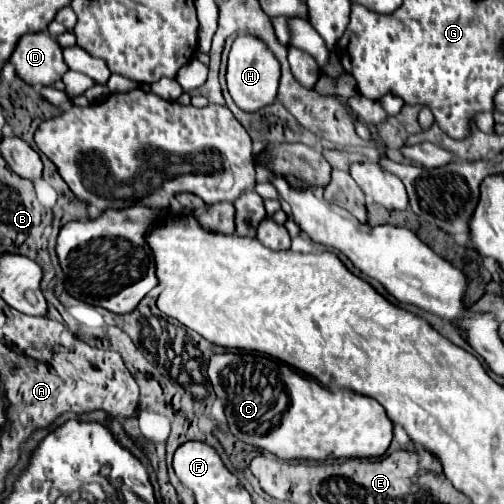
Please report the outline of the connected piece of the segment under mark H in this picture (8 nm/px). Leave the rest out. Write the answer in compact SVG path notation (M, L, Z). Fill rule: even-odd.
M237 36L227 62L227 86L231 98L241 110L257 112L263 106L273 104L277 96L279 76L279 62L275 60L273 52L267 52L267 46L261 40L255 40L255 36Z

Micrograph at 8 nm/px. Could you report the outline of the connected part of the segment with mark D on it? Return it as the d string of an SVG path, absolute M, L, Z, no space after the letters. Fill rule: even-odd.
M37 32L37 34L29 34L29 36L23 36L9 62L15 66L15 72L17 76L29 84L29 86L51 86L55 84L57 80L63 78L63 74L69 70L67 64L63 62L63 56L61 56L61 46L55 42L55 38L51 38L47 32Z

